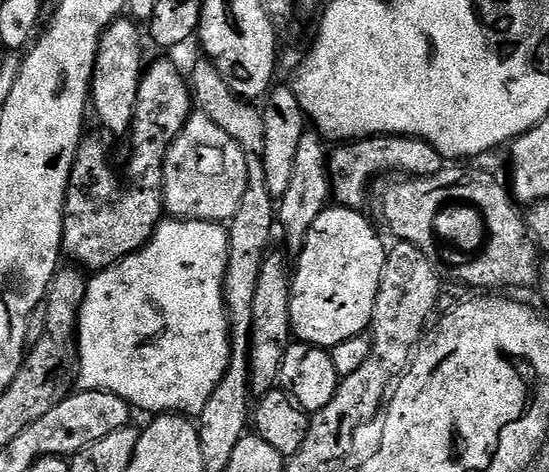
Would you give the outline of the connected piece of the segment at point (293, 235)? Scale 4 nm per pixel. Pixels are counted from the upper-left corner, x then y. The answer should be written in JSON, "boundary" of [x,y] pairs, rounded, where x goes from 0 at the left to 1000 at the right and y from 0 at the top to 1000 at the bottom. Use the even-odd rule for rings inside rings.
{"boundary":[[[561,278],[546,294],[546,320],[539,320],[539,339],[532,362],[532,381],[525,405],[503,434],[503,477],[521,500],[521,519],[536,540],[548,536],[557,513],[557,494],[568,489],[568,472],[596,441],[605,417],[601,398],[601,362],[597,356],[596,301],[577,280]]]}

